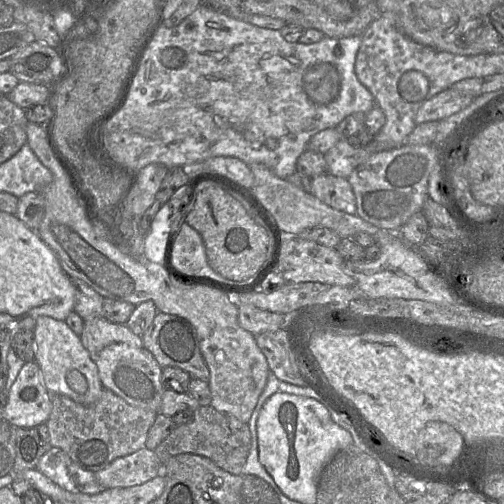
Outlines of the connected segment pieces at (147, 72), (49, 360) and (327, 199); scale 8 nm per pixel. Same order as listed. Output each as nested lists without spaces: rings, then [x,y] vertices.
[[[202,3],[177,26],[170,28],[160,26],[142,56],[124,106],[109,121],[92,132],[91,148],[115,170],[135,177],[137,177],[136,172],[152,163],[162,164],[167,168],[176,168],[202,162],[212,157],[230,156],[240,159],[247,165],[262,164],[279,178],[286,179],[296,171],[299,156],[308,148],[308,143],[315,134],[328,128],[336,128],[347,116],[353,113],[366,114],[375,106],[373,95],[359,81],[355,73],[355,61],[361,43],[361,35],[346,38],[324,37],[313,44],[290,43],[278,30],[262,28],[234,19],[224,12]]]
[[[39,316],[35,321],[34,360],[41,369],[47,391],[50,394],[67,396],[82,405],[91,405],[98,401],[104,387],[99,378],[98,368],[88,350],[83,346],[80,337],[65,321],[49,316]]]
[[[328,172],[311,178],[311,194],[334,209],[356,214],[356,198],[348,179]]]

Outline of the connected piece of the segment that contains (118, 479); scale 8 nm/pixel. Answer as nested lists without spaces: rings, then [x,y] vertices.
[[[143,447],[131,454],[116,458],[106,468],[95,472],[105,489],[141,485],[161,475],[162,463],[156,453]]]

